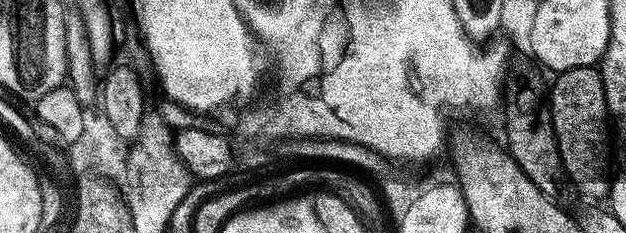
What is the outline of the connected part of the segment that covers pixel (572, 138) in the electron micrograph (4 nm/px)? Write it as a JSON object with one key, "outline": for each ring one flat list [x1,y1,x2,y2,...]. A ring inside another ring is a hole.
{"outline":[[582,66,559,73,554,80,548,104,553,115,553,131,557,135,563,170,586,198,603,200,609,194,609,182,602,179,602,163,598,153,599,145,604,141,604,123,607,124,608,114,601,72,593,66]]}

